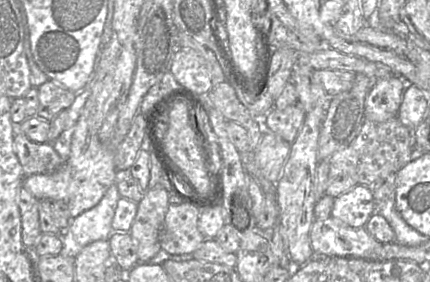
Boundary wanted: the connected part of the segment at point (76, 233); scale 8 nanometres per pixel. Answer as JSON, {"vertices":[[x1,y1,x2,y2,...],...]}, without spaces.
{"vertices":[[112,185,98,204,73,218,63,233,55,234,62,237,63,247,60,255,75,257,86,245,98,240,107,240,113,232,112,220,120,199,121,196,116,186]]}

